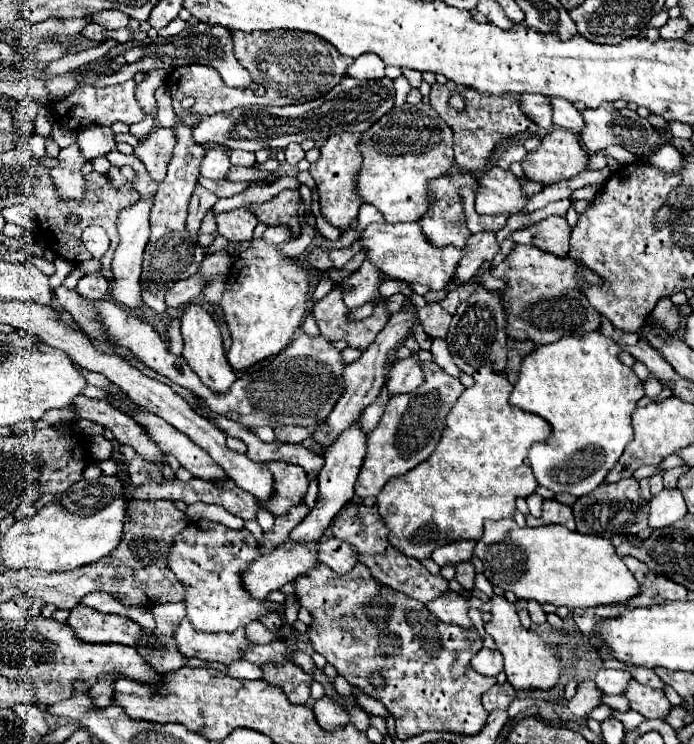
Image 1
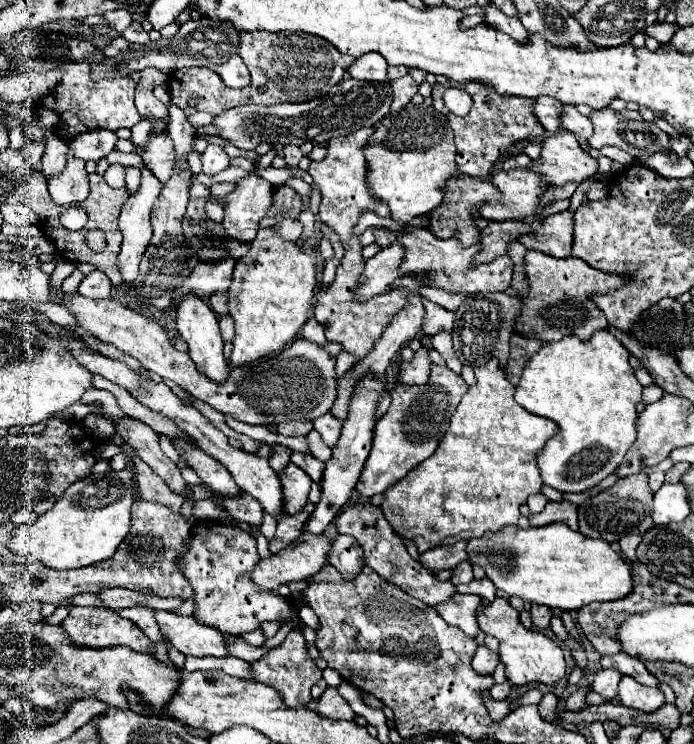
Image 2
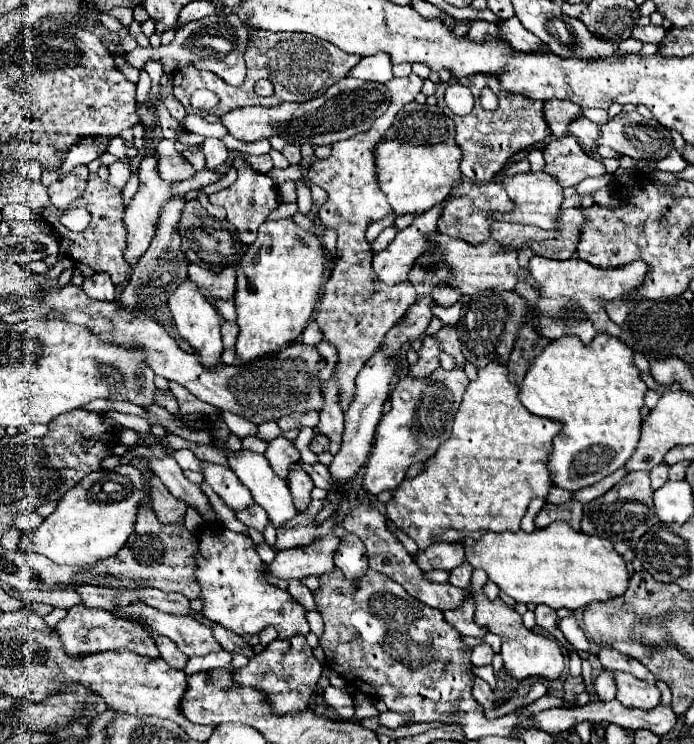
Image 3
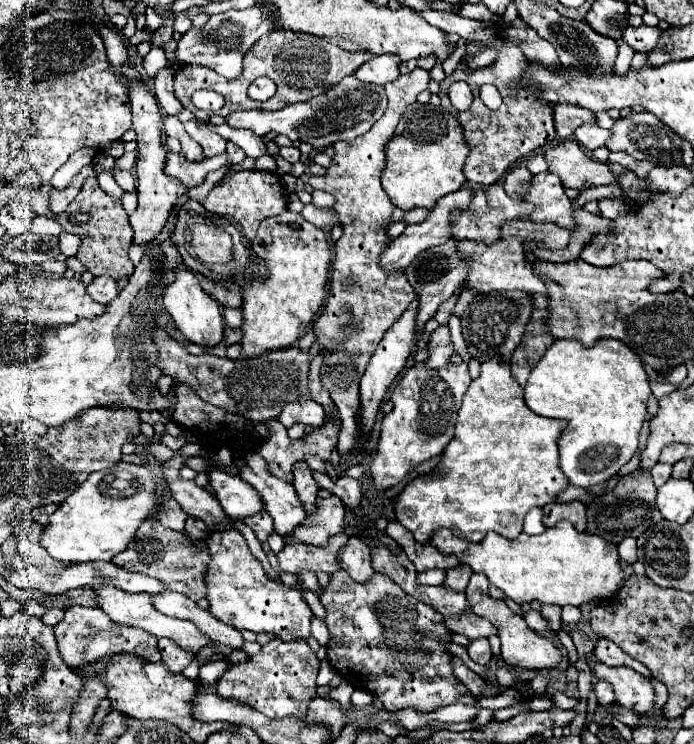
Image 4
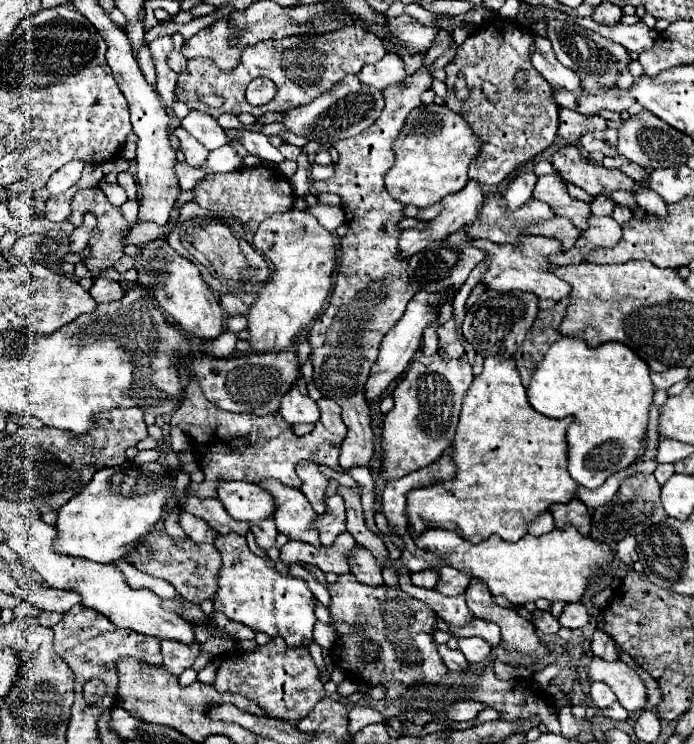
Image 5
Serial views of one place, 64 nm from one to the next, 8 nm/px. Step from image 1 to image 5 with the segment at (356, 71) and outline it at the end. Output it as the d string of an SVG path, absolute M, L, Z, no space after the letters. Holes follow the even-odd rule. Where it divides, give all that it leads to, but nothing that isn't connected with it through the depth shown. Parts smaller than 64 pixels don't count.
M394 52L386 54L380 62L368 64L362 68L362 74L358 74L358 80L362 80L368 86L374 86L378 90L384 90L386 86L402 82L406 76L402 58Z

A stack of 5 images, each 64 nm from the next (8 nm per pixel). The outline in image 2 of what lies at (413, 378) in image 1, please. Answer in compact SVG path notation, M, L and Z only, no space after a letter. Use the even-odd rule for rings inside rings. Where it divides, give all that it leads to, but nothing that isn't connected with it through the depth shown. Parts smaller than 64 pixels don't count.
M420 348L410 362L402 362L400 364L400 372L398 372L396 384L400 384L400 386L414 386L414 384L428 382L430 366L432 364L430 364L430 358L428 358L428 350Z

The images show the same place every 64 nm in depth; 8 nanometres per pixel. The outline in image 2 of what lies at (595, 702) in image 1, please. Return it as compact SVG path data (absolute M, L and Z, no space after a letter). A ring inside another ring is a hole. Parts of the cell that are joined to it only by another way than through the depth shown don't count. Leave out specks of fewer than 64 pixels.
M587 686L573 692L570 697L566 700L566 709L569 711L579 711L586 707L586 695L591 690L591 686Z

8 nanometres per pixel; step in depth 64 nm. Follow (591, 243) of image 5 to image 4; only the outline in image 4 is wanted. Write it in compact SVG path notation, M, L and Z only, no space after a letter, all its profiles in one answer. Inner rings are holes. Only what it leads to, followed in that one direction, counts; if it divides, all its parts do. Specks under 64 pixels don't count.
M580 208L580 212L576 212L576 228L572 230L572 240L568 242L568 248L564 250L546 250L546 248L534 248L534 256L540 260L550 260L550 262L568 262L568 260L576 260L582 252L582 248L586 246L586 242L600 232L608 232L610 230L610 220L604 216L596 216L586 212L584 208Z

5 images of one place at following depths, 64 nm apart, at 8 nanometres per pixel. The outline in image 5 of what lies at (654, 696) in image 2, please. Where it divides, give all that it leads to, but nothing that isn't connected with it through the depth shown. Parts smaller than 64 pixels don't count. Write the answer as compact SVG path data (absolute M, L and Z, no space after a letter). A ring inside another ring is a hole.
M594 656L588 672L590 680L600 680L608 684L622 708L626 708L628 712L638 712L646 708L646 686L642 678L624 662L606 662Z

